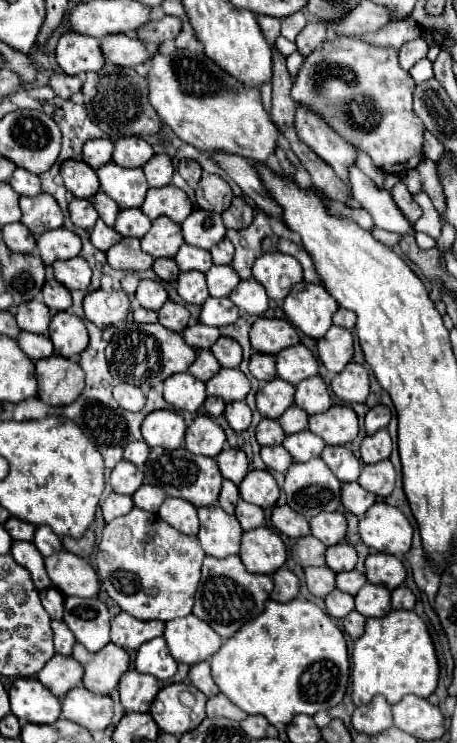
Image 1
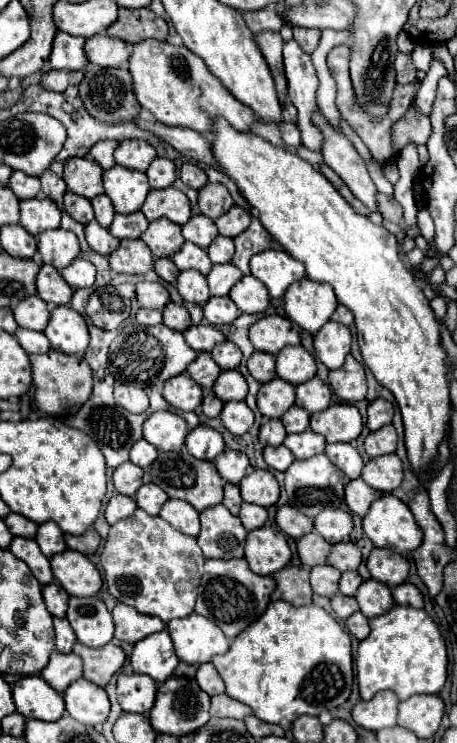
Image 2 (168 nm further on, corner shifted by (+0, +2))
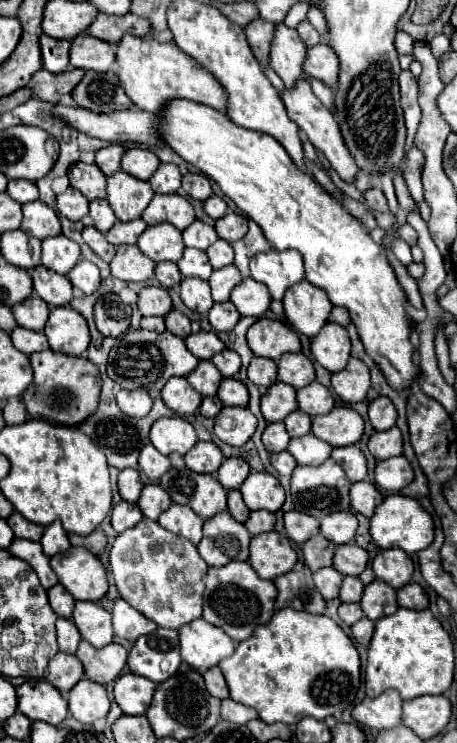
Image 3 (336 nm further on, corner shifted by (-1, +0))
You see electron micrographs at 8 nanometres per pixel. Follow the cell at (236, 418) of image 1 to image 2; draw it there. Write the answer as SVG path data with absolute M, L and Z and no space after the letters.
M227 402L219 416L223 426L235 436L247 434L253 426L253 412L245 402Z

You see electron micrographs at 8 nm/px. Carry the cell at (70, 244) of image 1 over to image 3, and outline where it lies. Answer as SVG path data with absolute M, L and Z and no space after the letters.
M66 236L42 240L42 264L58 274L68 274L80 258L80 246Z

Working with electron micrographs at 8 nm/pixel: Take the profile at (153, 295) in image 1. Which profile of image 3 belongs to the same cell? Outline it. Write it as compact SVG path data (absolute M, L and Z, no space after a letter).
M142 288L138 294L138 308L142 316L166 316L172 310L172 300L164 288Z

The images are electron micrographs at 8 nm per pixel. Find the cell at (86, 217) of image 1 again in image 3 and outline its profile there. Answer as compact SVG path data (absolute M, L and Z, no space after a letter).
M68 188L64 194L60 194L56 198L56 206L62 216L66 216L68 220L74 220L74 222L88 214L88 200L74 188Z

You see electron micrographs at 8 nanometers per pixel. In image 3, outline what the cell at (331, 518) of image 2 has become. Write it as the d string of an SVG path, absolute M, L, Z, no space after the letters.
M334 512L324 516L320 522L320 534L336 546L352 542L356 528L358 528L358 522L352 512Z

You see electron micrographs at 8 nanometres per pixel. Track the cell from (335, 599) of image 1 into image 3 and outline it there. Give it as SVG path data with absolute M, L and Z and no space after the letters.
M340 604L340 608L338 608L338 616L340 616L340 620L342 620L344 624L352 626L352 624L358 622L364 614L362 614L360 604Z

